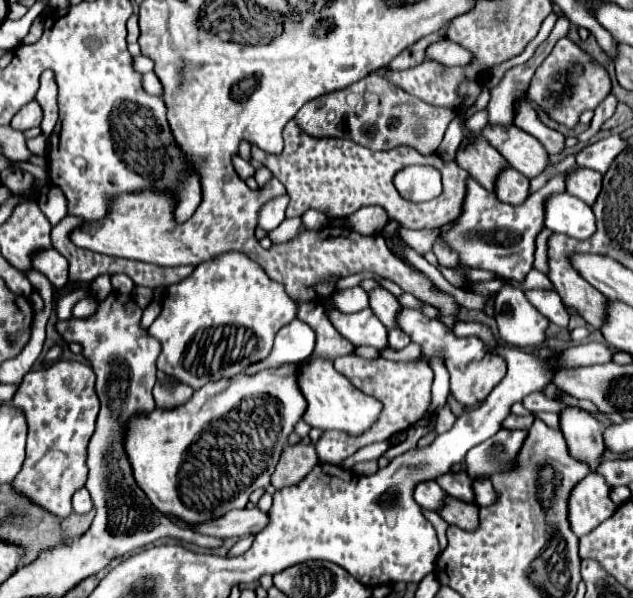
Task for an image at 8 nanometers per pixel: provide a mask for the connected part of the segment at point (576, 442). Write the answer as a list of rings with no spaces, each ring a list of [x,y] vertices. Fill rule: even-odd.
[[[568,406],[560,412],[560,430],[568,442],[570,454],[588,462],[590,470],[600,464],[604,454],[602,424],[578,406]]]

